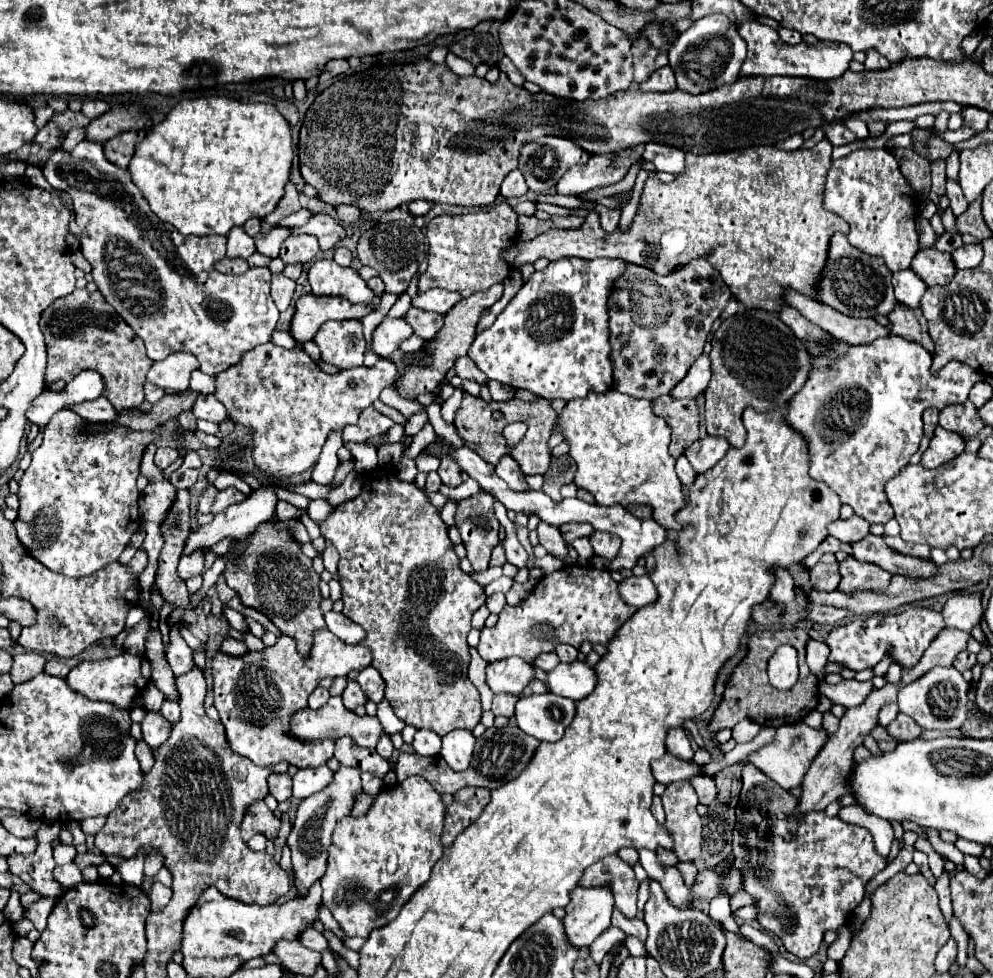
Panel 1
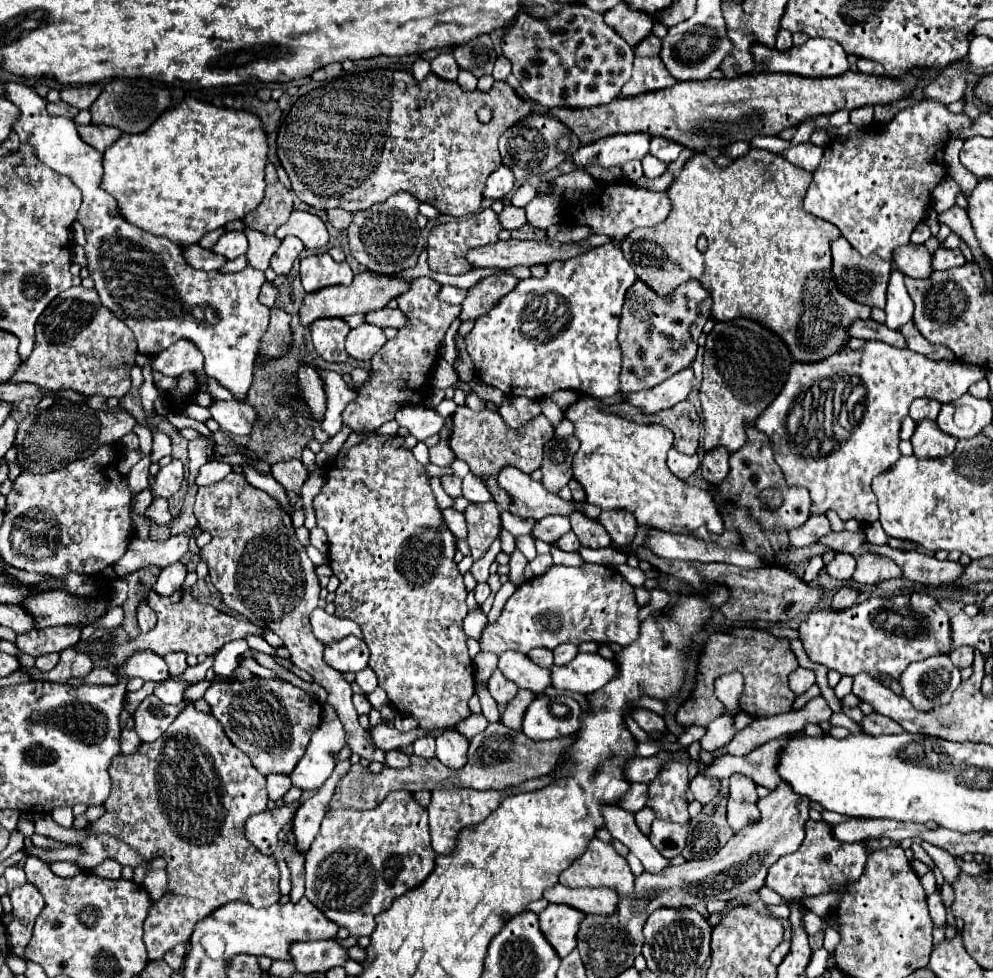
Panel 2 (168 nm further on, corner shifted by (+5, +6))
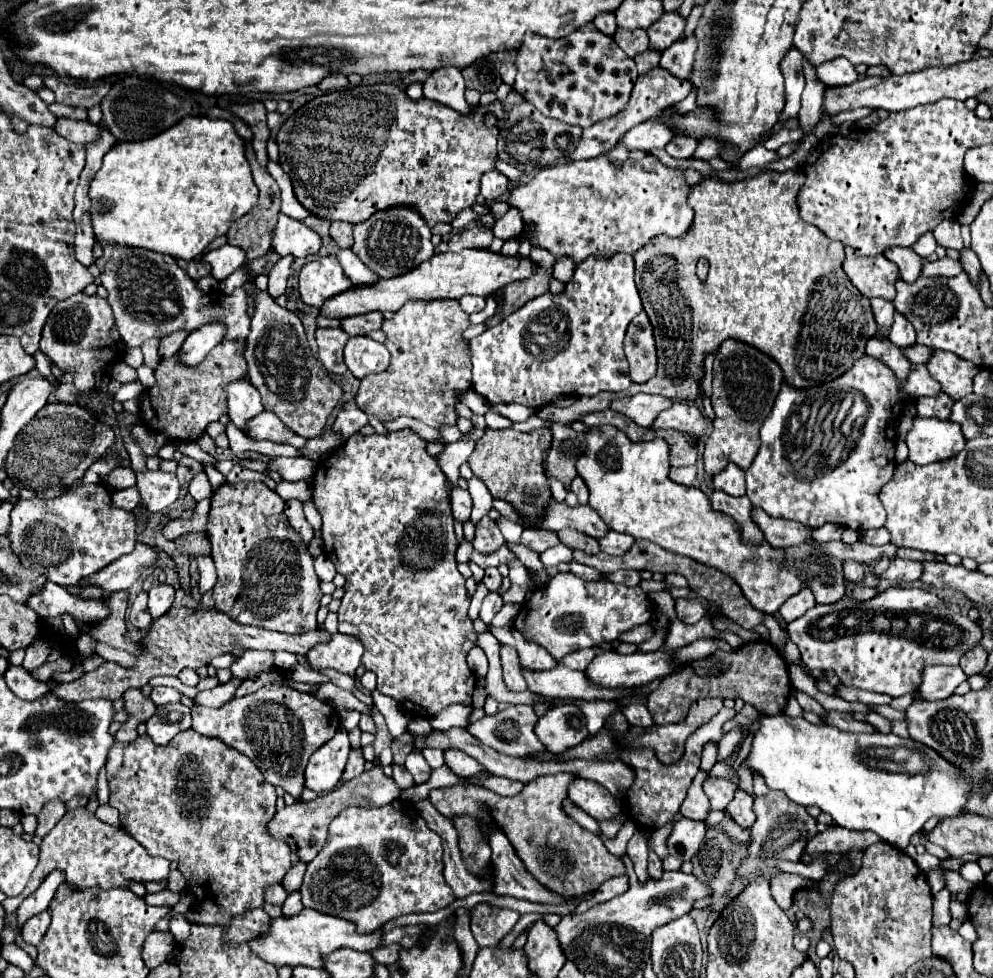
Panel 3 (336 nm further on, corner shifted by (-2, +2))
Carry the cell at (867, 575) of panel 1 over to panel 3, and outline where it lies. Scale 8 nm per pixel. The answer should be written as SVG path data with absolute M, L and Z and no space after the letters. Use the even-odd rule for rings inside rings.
M894 558L888 566L886 572L880 574L880 578L886 578L894 584L912 584L920 578L922 574L922 564L920 562L912 562L912 560L900 560L900 558Z

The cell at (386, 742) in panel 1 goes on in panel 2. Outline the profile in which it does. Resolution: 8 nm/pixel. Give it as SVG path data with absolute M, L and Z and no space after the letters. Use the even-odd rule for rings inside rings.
M401 750L385 752L385 756L387 756L385 764L391 766L391 768L405 768L405 766L409 766L409 756L405 752L401 752Z

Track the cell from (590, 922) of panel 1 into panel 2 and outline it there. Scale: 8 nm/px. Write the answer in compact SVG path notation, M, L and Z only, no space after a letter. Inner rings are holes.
M549 904L543 912L539 912L541 932L549 938L549 944L557 950L557 954L567 956L575 948L575 936L583 916L583 912L561 904Z

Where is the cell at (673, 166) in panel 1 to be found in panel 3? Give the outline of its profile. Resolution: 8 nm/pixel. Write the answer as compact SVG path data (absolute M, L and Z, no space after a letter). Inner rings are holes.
M676 136L672 138L672 142L668 142L666 146L666 152L672 156L672 158L690 158L696 150L698 142L694 138L688 138L688 136Z

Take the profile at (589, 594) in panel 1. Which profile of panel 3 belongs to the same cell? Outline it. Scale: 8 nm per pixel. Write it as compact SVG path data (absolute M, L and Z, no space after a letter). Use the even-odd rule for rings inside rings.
M560 572L544 588L532 592L528 604L520 610L512 626L524 634L528 642L544 646L556 660L560 660L568 652L618 640L624 632L650 622L650 612L654 614L652 602L640 586L628 588L610 580L590 582L572 572Z

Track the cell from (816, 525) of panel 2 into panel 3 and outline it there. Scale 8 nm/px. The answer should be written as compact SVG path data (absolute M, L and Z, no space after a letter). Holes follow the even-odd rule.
M754 508L754 518L756 518L756 522L760 522L760 530L764 530L766 542L774 548L798 546L798 544L812 540L814 528L804 526L802 522L778 520L778 518L764 514L764 510L758 510L758 508Z

